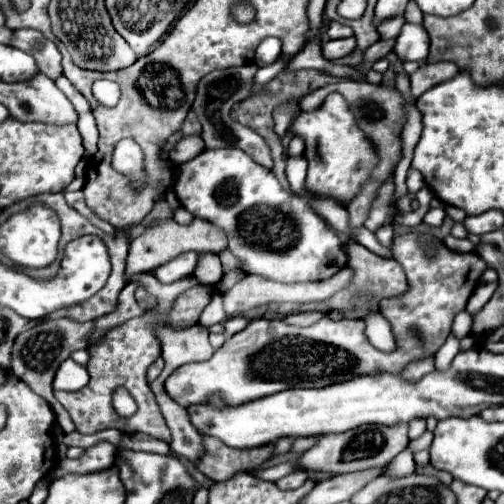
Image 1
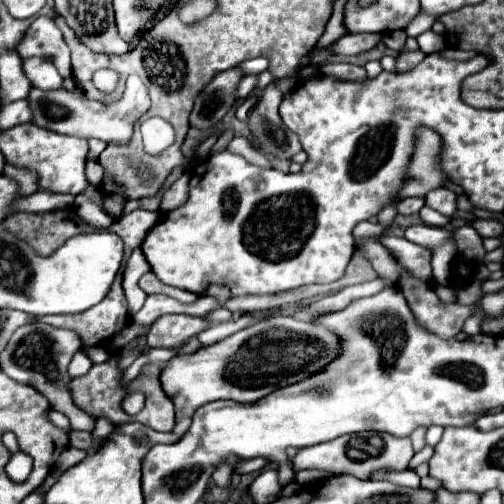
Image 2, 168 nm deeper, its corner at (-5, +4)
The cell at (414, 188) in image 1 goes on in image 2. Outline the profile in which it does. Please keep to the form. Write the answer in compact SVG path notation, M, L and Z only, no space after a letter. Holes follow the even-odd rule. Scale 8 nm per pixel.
M441 187L441 189L435 189L435 191L427 193L425 205L431 207L431 209L435 209L435 211L439 211L445 217L451 217L455 213L455 197L457 195L453 191Z

